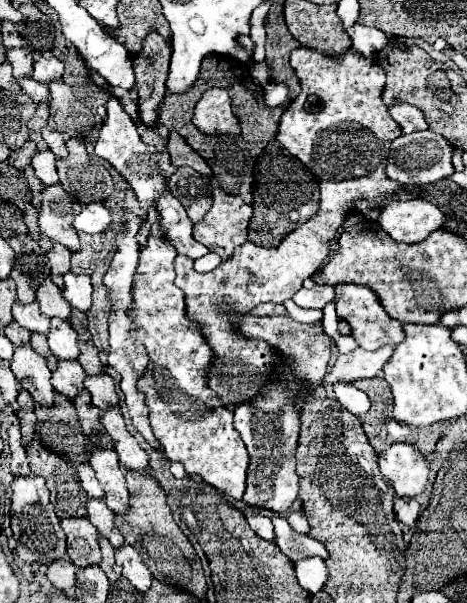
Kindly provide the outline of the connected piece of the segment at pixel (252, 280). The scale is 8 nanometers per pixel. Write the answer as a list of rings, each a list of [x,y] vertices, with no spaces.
[[[298,47],[290,55],[292,69],[296,71],[302,93],[284,109],[276,133],[276,141],[290,151],[294,157],[298,157],[312,173],[320,185],[320,205],[312,219],[302,223],[298,229],[288,233],[278,247],[258,247],[254,243],[244,243],[236,247],[236,253],[230,255],[226,261],[222,261],[214,271],[210,273],[198,273],[192,267],[192,259],[186,255],[178,255],[174,261],[176,267],[176,285],[186,293],[186,305],[190,307],[190,313],[194,315],[194,321],[202,323],[202,333],[208,341],[208,345],[214,349],[216,363],[212,365],[210,373],[210,387],[222,397],[224,405],[234,409],[234,405],[242,401],[250,401],[262,385],[268,381],[268,375],[272,371],[272,365],[276,363],[276,353],[266,345],[258,341],[248,341],[244,337],[238,337],[232,331],[232,321],[226,315],[228,311],[250,311],[258,303],[284,303],[286,299],[294,297],[294,293],[302,287],[302,281],[306,277],[312,277],[320,263],[330,255],[326,253],[328,241],[336,235],[344,219],[358,209],[358,201],[368,201],[372,207],[382,207],[390,201],[396,201],[396,191],[402,187],[398,181],[392,181],[386,175],[386,163],[390,155],[390,145],[396,137],[402,135],[400,125],[390,117],[388,107],[382,103],[382,89],[386,83],[384,69],[374,63],[372,59],[358,59],[350,51],[342,55],[342,59],[330,59],[324,57],[318,51]]]

